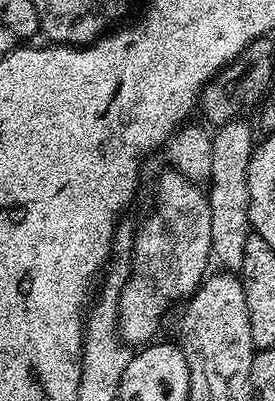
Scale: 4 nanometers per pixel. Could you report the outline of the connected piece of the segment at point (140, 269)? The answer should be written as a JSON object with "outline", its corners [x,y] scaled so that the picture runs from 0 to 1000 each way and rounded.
{"outline":[[[622,419],[567,454],[567,504],[553,536],[487,584],[480,608],[480,686],[436,731],[422,818],[433,850],[509,868],[571,840],[582,791],[625,753],[695,743],[713,716],[760,681],[771,611],[764,608],[764,519],[756,486],[716,456]]]}

